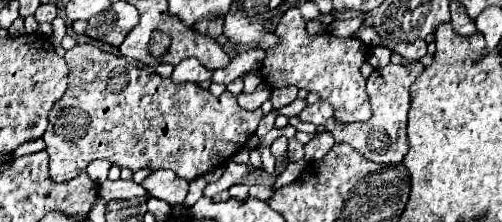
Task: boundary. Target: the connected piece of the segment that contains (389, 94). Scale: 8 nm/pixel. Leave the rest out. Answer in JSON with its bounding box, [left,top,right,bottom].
[324,62,424,164]

